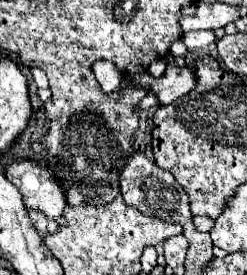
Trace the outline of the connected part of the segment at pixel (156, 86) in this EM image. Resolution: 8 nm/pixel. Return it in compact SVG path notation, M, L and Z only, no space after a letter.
M172 56L166 58L166 64L168 64L168 68L162 78L154 78L148 72L132 78L136 84L148 86L150 92L154 92L158 96L160 104L172 104L174 100L184 98L188 92L192 92L192 88L196 88L194 70L190 70L188 66L176 68L172 62Z

